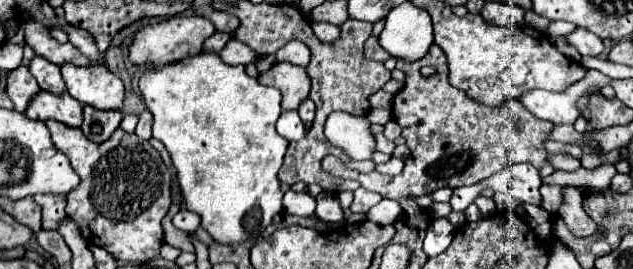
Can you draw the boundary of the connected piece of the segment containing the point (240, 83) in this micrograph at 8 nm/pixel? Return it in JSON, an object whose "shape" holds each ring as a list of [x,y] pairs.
{"shape":[[[215,52],[189,56],[181,62],[167,64],[161,70],[149,70],[139,80],[139,88],[147,110],[155,118],[153,138],[161,140],[171,154],[177,178],[181,174],[185,206],[201,216],[201,228],[207,230],[215,242],[225,246],[237,246],[239,242],[259,238],[273,216],[283,208],[283,192],[277,174],[283,166],[289,142],[275,130],[275,122],[281,114],[281,92],[247,76],[243,66],[221,62]]]}

